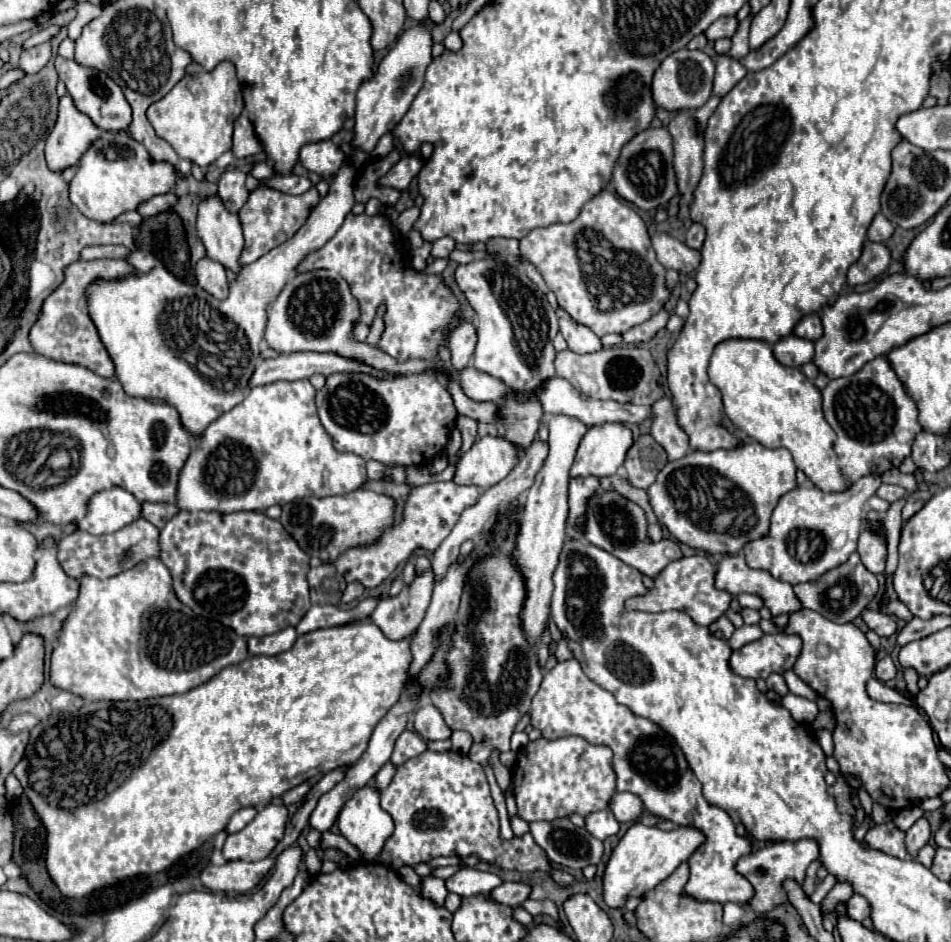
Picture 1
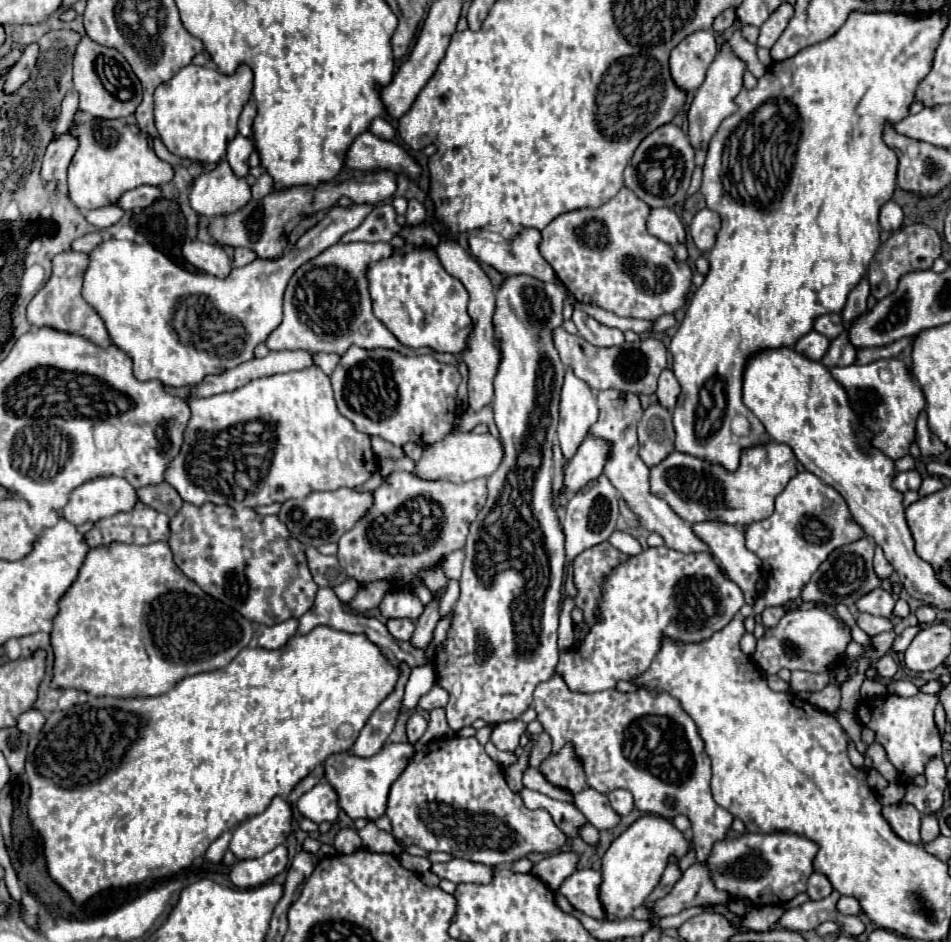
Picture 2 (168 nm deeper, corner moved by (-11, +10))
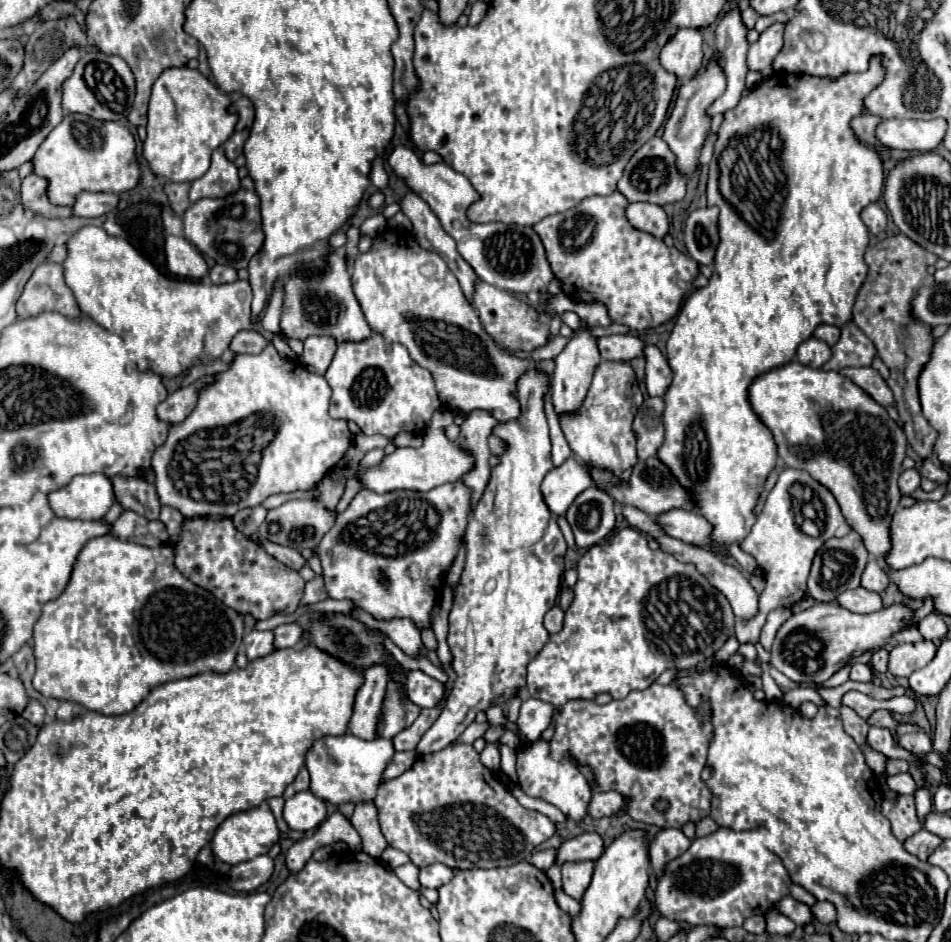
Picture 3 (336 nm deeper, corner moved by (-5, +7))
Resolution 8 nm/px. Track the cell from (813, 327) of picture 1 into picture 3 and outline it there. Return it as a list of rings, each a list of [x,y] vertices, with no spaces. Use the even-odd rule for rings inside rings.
[[[820,324],[816,330],[814,330],[814,336],[822,342],[826,342],[828,346],[834,346],[836,340],[840,338],[840,328],[836,326],[830,326],[830,324]]]

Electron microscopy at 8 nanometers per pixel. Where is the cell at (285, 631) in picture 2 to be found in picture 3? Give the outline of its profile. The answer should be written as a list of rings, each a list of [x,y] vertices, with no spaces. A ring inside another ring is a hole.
[[[250,630],[244,638],[244,650],[248,654],[248,660],[256,660],[260,656],[266,656],[274,650],[274,632],[266,630],[266,632],[258,632],[258,630]]]

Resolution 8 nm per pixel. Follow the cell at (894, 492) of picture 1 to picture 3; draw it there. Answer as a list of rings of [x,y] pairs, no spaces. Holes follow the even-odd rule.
[[[916,468],[904,470],[898,478],[898,488],[902,494],[914,494],[914,490],[920,486],[920,474]]]

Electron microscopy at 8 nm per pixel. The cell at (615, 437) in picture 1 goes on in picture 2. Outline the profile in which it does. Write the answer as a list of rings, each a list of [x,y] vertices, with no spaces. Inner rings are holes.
[[[586,437],[574,457],[564,469],[564,487],[570,495],[578,493],[584,485],[598,479],[608,459],[608,443],[602,439]]]

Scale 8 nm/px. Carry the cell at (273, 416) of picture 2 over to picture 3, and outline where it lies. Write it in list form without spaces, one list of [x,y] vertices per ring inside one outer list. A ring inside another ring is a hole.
[[[272,344],[260,354],[236,356],[230,370],[220,372],[216,382],[200,392],[200,400],[190,416],[172,426],[168,440],[156,450],[152,460],[160,502],[188,518],[202,514],[234,516],[242,508],[262,504],[272,494],[318,486],[344,458],[352,442],[348,424],[328,414],[330,396],[332,390],[324,376],[304,370],[300,362],[284,360]]]

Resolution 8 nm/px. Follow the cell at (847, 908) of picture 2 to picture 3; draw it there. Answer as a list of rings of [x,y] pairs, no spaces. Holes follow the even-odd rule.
[[[816,902],[812,906],[812,912],[814,912],[816,920],[822,924],[830,924],[836,920],[836,906],[832,902]]]

